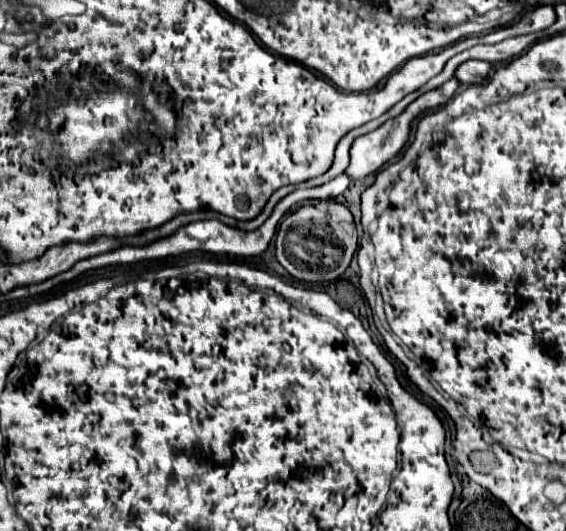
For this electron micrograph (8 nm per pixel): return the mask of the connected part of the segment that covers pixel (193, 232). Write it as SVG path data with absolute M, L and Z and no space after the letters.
M292 192L288 196L284 196L272 210L270 218L256 230L252 232L244 232L244 230L238 230L238 228L232 228L232 226L226 226L222 224L220 220L212 218L212 220L198 220L198 222L190 222L186 226L180 226L172 236L166 236L166 238L160 238L160 240L154 240L150 244L144 244L144 246L120 246L116 250L110 250L106 254L98 254L98 256L92 256L92 258L86 258L86 260L80 260L76 262L70 270L66 272L60 272L44 282L38 282L38 284L30 284L28 286L28 296L34 296L34 294L40 294L40 292L46 292L50 290L52 286L56 286L58 282L66 282L66 280L72 280L76 278L78 274L86 272L86 270L92 270L92 268L102 268L102 266L110 266L110 264L130 264L130 262L140 262L140 260L150 260L150 258L166 258L166 256L176 256L176 254L184 254L184 252L194 252L194 250L202 250L202 252L212 252L212 254L234 254L234 256L258 256L262 254L274 232L276 232L276 224L280 222L280 218L292 210L294 206L302 204L300 202L300 194L298 192Z

